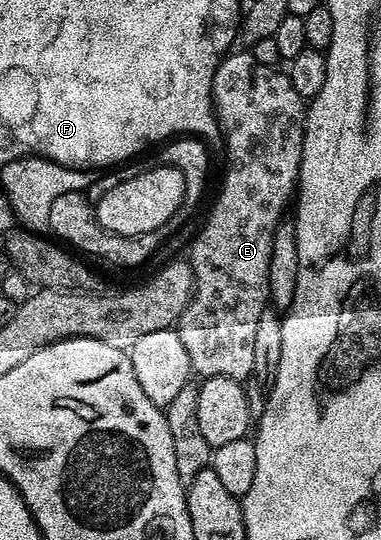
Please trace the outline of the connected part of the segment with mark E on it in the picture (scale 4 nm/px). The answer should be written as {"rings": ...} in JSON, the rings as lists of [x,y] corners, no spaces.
{"rings":[[[233,52],[222,58],[213,77],[213,108],[225,146],[225,179],[209,210],[209,219],[202,224],[187,255],[193,270],[193,295],[175,323],[179,340],[183,340],[183,348],[187,348],[187,357],[191,359],[193,374],[201,374],[202,379],[225,376],[244,383],[245,377],[248,379],[252,375],[255,331],[259,316],[263,316],[270,305],[267,268],[271,268],[271,246],[301,179],[307,109],[306,99],[291,88],[288,73],[281,71],[280,74],[279,71],[256,62],[252,53]]]}

